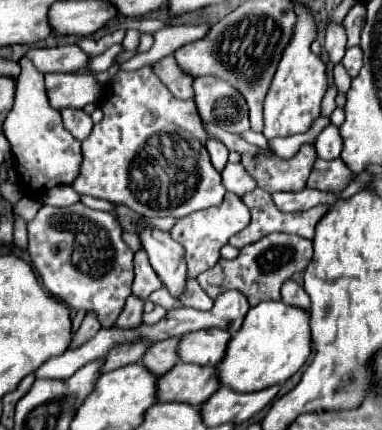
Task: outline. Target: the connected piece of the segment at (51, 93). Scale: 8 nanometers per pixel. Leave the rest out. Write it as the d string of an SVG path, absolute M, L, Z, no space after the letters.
M76 72L76 74L46 74L46 94L50 100L50 106L54 110L64 108L84 108L86 104L94 104L98 96L102 94L100 82L94 78L94 74L88 72Z

